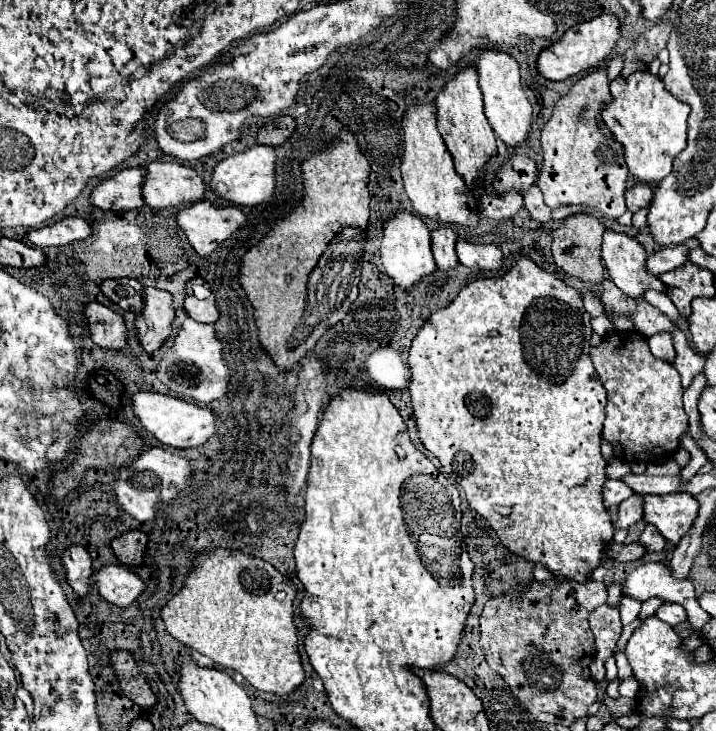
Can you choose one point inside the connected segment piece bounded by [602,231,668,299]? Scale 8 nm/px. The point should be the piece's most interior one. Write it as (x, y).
(625, 259)

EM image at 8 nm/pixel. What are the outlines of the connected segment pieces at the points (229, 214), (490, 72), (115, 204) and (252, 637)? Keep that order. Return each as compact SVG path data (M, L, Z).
M198 201L178 213L178 225L186 233L198 255L210 255L220 243L236 233L246 215L238 207L216 207L210 201Z
M484 51L478 57L478 79L480 89L484 95L484 113L488 117L488 123L492 125L492 131L508 145L518 147L526 143L526 139L532 133L532 103L524 95L524 89L520 85L520 73L518 63L506 53L500 51Z
M144 167L122 169L110 179L104 179L92 191L92 205L108 211L128 211L146 207L142 199L142 185L146 179Z
M216 549L200 555L200 563L188 575L186 587L172 597L162 609L162 619L168 633L202 655L210 657L216 665L238 671L252 687L290 697L304 683L304 667L298 653L298 627L294 623L294 597L297 589L288 577L284 577L270 563L244 555L240 551L228 553L228 549Z

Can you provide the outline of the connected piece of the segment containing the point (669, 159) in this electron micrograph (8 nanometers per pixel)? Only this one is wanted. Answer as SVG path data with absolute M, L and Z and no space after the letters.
M648 71L634 73L626 79L618 77L610 83L612 101L602 111L602 121L612 135L624 145L630 173L648 185L660 183L670 171L674 159L684 151L688 137L690 107L674 99L662 85L660 77Z

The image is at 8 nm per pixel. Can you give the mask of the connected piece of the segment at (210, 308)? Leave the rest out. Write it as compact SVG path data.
M188 289L188 295L184 299L184 309L186 309L188 317L192 317L194 321L216 323L220 319L220 309L216 307L216 297L214 295L210 295L206 299L196 299L192 289Z

